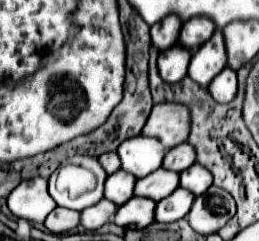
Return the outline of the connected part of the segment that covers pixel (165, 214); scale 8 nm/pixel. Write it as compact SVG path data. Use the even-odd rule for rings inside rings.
M178 187L172 195L158 201L156 221L158 223L172 223L172 221L178 221L178 219L186 217L192 203L194 203L194 195L188 189Z

